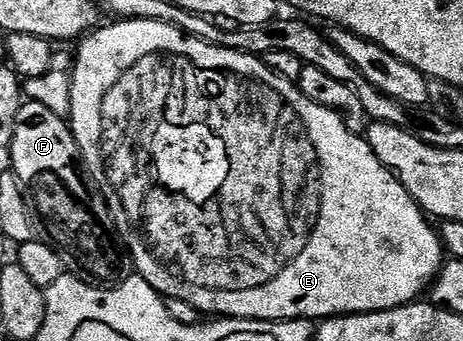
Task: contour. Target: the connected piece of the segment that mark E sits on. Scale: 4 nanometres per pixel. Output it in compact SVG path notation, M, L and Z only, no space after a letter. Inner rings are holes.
M119 19L110 23L114 24L107 28L99 27L77 45L72 114L68 123L74 131L78 149L82 151L83 161L98 160L102 152L110 159L110 180L119 192L118 200L127 218L146 235L150 243L149 248L146 242L136 242L136 250L130 250L135 273L148 282L148 286L152 286L159 296L186 302L206 318L304 320L314 316L348 316L355 312L387 312L401 304L415 303L421 297L418 295L433 285L444 263L444 245L439 229L429 224L431 221L408 194L408 190L404 190L402 183L383 166L380 158L376 158L365 136L352 134L352 130L344 126L340 114L328 110L328 106L316 106L312 98L304 98L295 81L276 74L263 57L253 56L251 52L209 44L177 28L175 24L159 20ZM105 100L106 105L102 108ZM102 124L106 127L106 141L103 144Z

